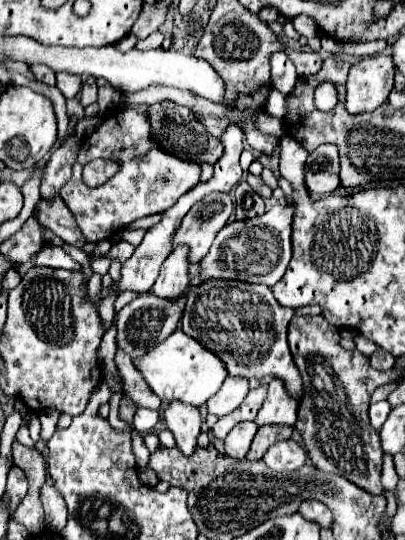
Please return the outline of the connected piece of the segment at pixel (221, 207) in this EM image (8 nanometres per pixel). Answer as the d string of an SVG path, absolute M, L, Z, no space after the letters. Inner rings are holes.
M210 193L198 201L182 219L178 231L174 233L172 249L178 245L188 245L188 261L200 263L216 233L226 225L232 213L232 201L228 193Z

